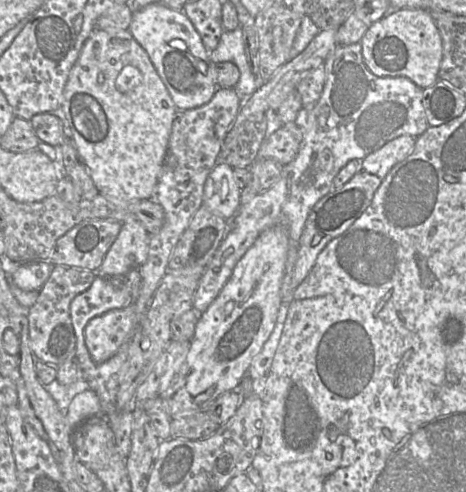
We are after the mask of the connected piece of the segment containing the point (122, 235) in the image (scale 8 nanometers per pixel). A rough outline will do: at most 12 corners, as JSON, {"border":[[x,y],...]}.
{"border":[[124,222],[96,275],[117,276],[147,259],[150,236]]}

